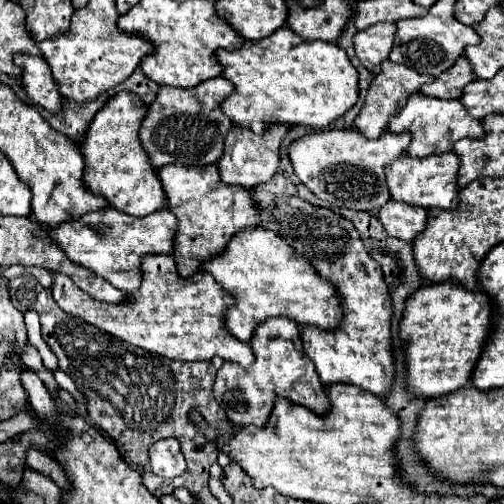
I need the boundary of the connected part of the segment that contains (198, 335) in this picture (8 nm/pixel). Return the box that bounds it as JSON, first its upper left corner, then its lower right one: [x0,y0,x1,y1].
[53,255,253,367]

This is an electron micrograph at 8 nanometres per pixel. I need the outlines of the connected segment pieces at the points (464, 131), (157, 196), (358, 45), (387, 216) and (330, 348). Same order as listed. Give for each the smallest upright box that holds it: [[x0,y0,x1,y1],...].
[[387,93,485,157],[81,91,167,217],[353,23,395,73],[377,199,427,241],[271,197,391,399]]

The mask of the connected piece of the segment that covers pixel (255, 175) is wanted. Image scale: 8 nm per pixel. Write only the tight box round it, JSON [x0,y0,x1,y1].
[217,123,287,189]

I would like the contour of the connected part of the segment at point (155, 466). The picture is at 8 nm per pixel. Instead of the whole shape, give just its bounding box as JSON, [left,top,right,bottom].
[151,439,185,477]

